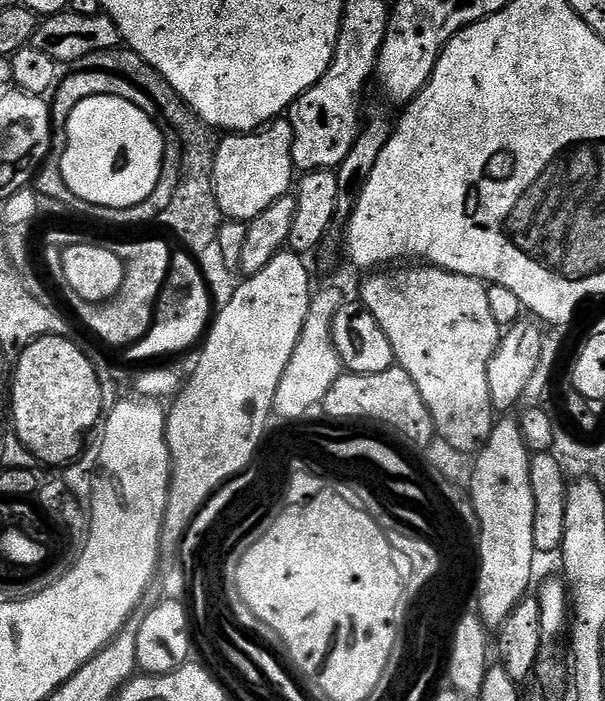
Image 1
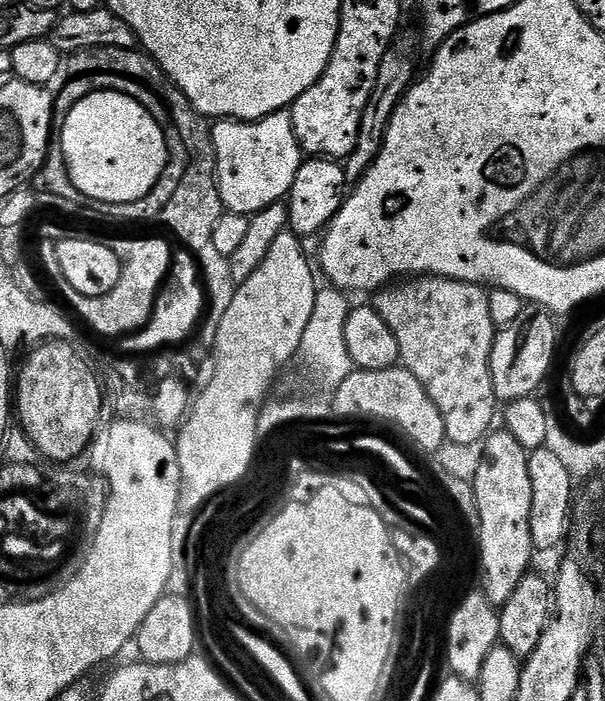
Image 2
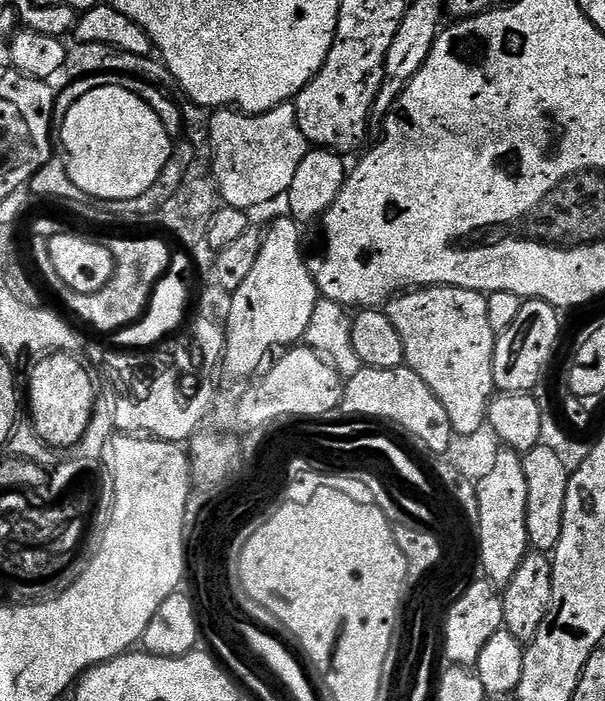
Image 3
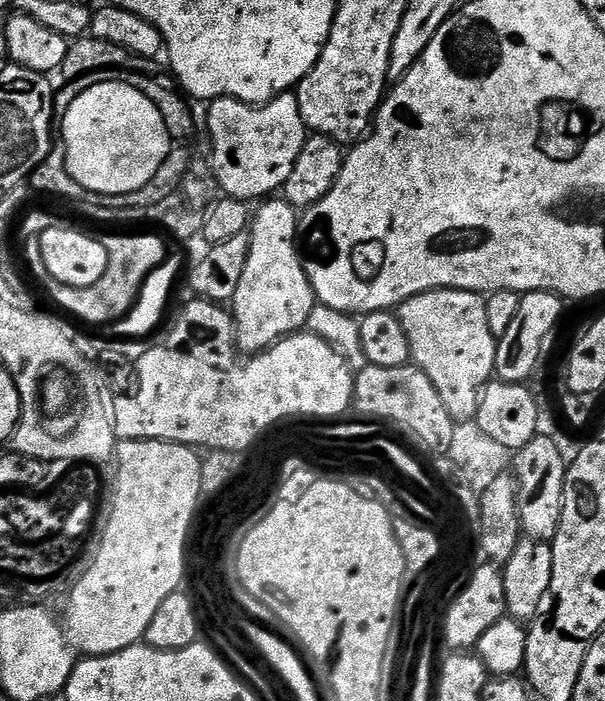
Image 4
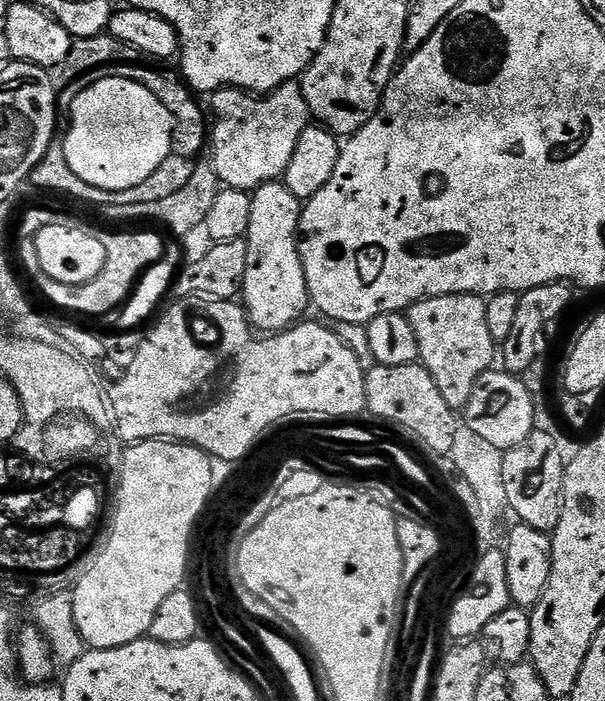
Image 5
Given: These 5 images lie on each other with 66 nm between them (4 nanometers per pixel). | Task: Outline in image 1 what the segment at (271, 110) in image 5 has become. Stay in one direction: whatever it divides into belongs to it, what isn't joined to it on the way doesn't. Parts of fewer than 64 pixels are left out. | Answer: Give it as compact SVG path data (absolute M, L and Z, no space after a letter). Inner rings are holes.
M277 118L271 124L255 131L228 134L216 146L214 158L214 194L218 198L221 216L228 220L253 220L270 202L278 202L278 198L289 195L291 184L294 184L292 167L292 127L287 119Z

